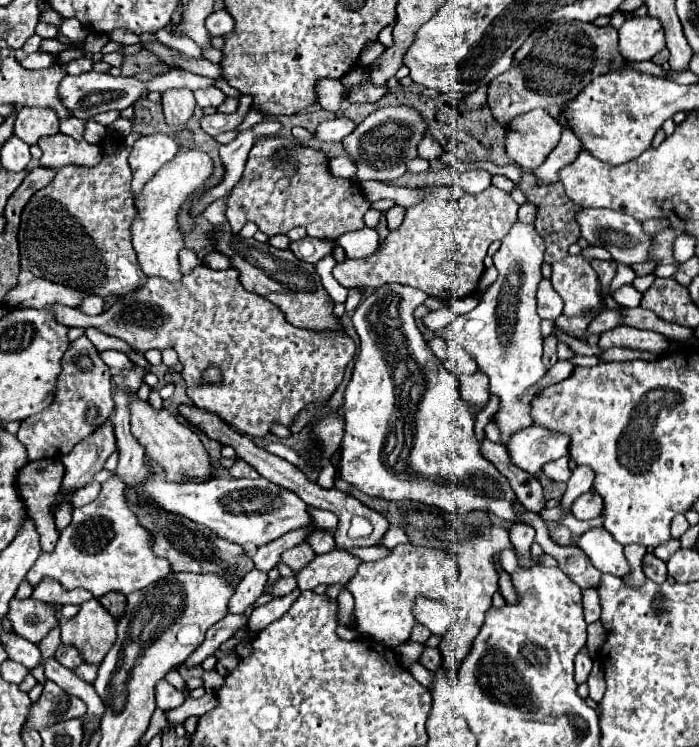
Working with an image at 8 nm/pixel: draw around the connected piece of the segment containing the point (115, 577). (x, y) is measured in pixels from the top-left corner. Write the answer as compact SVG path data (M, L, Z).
M113 475L103 483L99 497L73 511L73 521L61 531L53 551L41 551L35 565L27 573L31 587L37 587L45 577L61 583L63 589L87 589L93 597L101 597L109 591L121 591L123 595L143 589L171 573L167 559L153 555L149 533L137 523L137 517L125 503L125 483Z

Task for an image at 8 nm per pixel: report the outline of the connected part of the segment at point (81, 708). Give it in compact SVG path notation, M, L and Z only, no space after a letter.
M47 679L41 697L35 703L31 703L29 717L25 719L21 731L29 731L29 729L41 731L55 723L69 721L83 715L85 715L85 703L73 695L67 695Z

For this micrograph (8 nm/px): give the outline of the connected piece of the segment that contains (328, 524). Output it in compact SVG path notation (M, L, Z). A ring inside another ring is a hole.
M311 509L311 517L313 517L315 525L321 527L321 529L335 531L335 527L337 527L337 515L331 513L331 511L325 511L325 509Z

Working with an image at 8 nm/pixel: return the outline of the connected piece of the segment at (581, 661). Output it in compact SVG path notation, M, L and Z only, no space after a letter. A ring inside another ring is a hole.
M583 647L577 657L575 657L575 681L577 683L585 683L587 677L589 677L589 671L591 671L591 657L589 657L589 649Z

